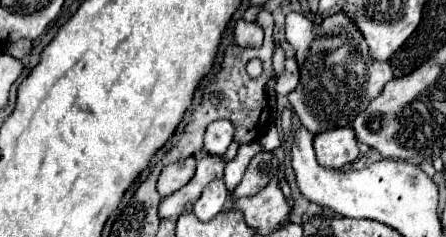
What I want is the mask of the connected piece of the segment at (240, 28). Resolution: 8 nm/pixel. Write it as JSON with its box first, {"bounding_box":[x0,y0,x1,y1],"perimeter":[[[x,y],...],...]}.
{"bounding_box":[235,21,263,47],"perimeter":[[[237,21],[235,25],[235,43],[241,47],[259,47],[263,43],[261,27],[257,23],[247,23],[247,21]]]}

